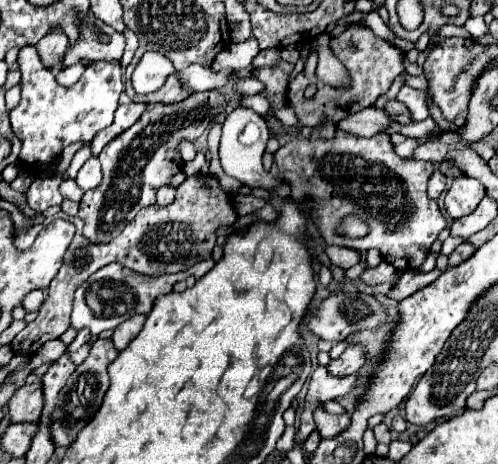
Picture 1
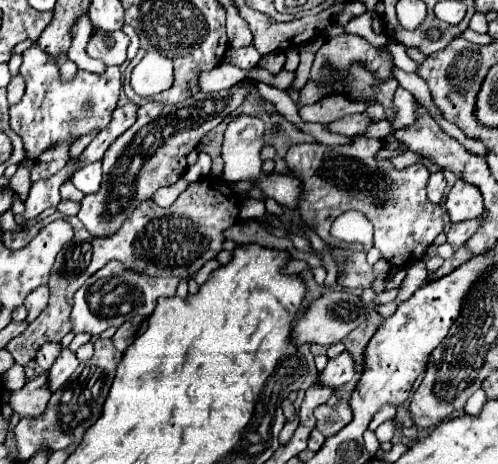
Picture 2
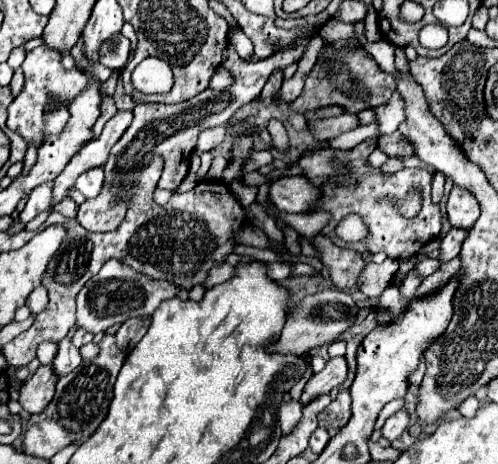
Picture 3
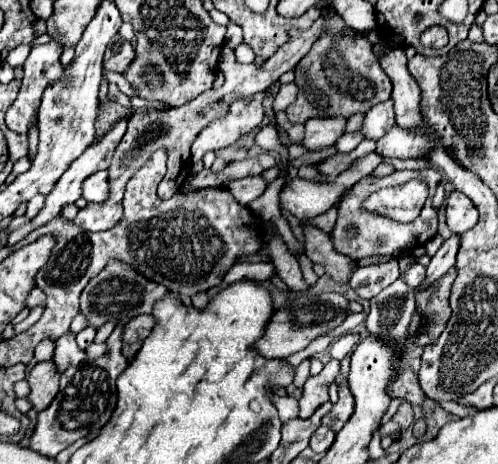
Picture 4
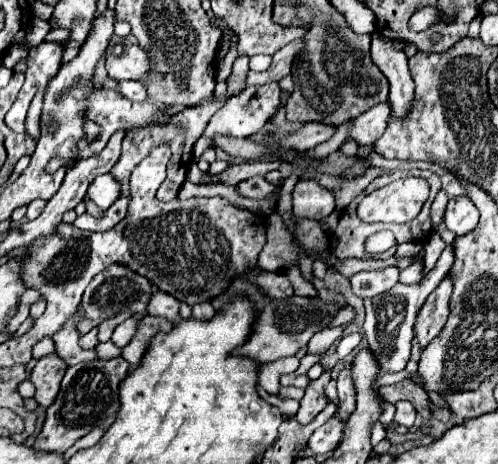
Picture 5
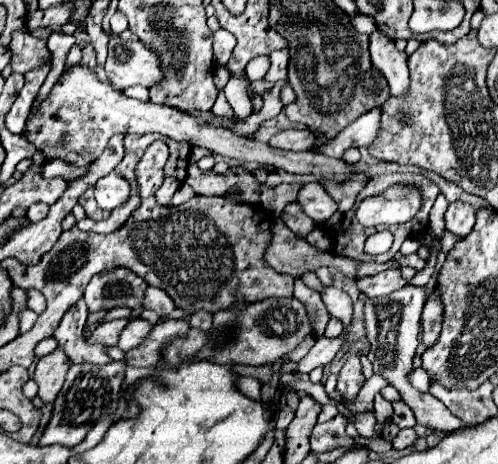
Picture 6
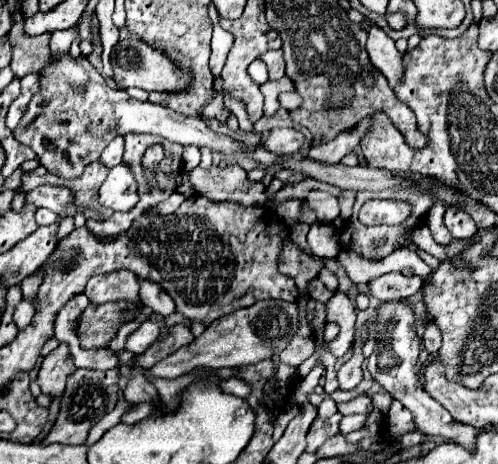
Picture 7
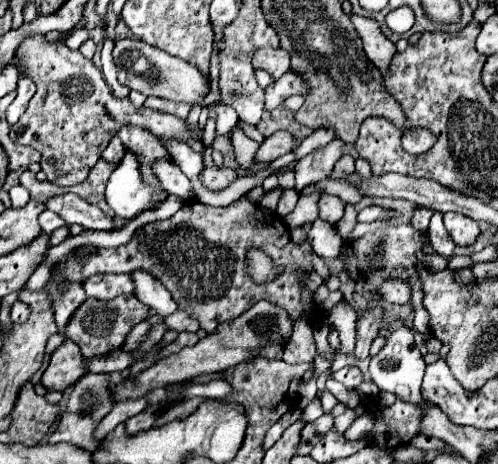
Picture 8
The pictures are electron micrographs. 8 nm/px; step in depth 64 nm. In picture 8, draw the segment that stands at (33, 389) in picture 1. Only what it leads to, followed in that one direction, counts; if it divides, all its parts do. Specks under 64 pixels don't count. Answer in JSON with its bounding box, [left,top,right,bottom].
[42,340,86,392]

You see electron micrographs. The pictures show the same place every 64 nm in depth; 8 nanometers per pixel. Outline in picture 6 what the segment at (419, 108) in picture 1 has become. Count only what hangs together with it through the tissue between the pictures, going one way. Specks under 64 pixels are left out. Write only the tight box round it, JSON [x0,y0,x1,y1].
[322,108,382,158]

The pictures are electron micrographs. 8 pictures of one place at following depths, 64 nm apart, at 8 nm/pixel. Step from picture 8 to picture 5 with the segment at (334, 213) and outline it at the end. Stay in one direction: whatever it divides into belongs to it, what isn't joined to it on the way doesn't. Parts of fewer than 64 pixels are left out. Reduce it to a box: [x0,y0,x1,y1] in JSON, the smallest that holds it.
[292,180,334,220]

